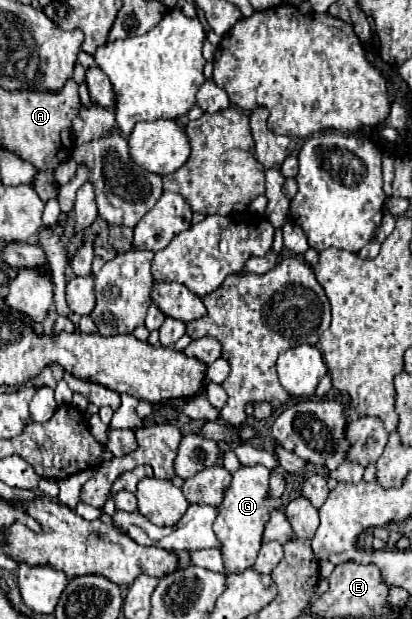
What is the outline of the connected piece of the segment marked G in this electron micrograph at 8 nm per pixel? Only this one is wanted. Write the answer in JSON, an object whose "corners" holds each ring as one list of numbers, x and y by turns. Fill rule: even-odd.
{"corners":[[260,464,240,466,238,472,232,474,230,488,226,490,224,502,218,508,218,518,214,522,214,532,222,542,220,550,224,556,226,574,244,572,246,568,254,566,254,560,262,546,260,538,262,538,264,524,268,522,268,514,274,508,282,508,280,500,268,498,268,480,270,480,270,470]]}

